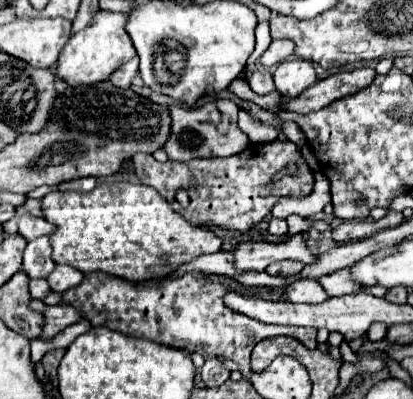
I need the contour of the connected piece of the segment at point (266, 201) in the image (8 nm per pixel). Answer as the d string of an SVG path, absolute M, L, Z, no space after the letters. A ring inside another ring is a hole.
M289 140L251 144L243 152L229 158L193 158L189 162L157 162L151 154L139 152L133 156L133 166L137 178L143 184L155 188L173 206L173 210L191 224L221 226L239 232L247 232L249 228L253 228L253 224L261 222L271 212L279 196L301 198L311 194L313 190L313 172L301 156L299 148ZM289 162L295 162L299 166L299 174L285 176L275 182L273 174L281 172ZM191 180L195 180L195 186L191 184ZM179 188L189 190L191 204L187 208L181 208L175 202L175 192Z

